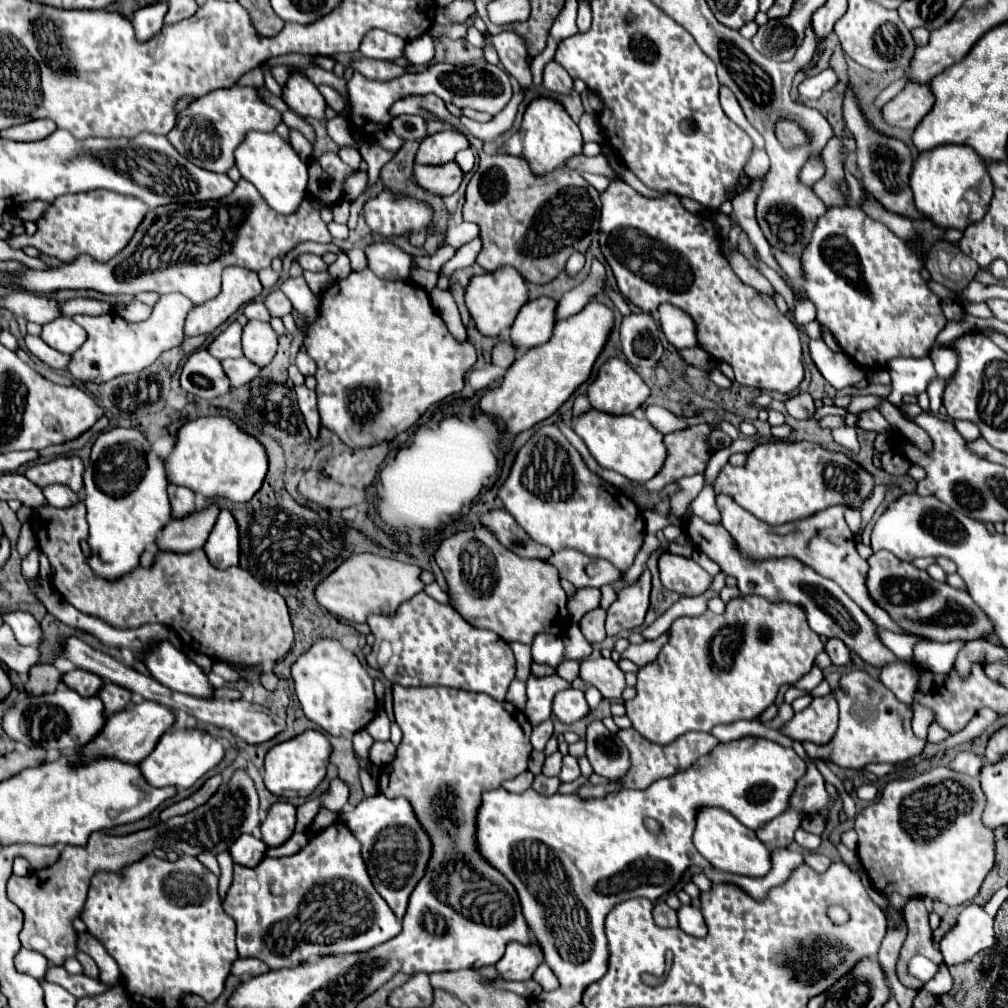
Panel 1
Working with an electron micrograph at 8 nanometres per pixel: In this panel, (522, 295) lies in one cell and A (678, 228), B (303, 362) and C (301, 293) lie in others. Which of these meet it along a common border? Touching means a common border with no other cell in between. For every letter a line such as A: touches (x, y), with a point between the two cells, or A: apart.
A: apart
B: apart
C: apart

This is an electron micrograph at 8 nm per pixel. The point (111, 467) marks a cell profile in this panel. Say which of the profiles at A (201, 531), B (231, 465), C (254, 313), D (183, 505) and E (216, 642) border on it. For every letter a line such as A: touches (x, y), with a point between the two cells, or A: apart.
A: touches (160, 532)
B: touches (165, 470)
C: apart
D: touches (169, 499)
E: touches (107, 577)

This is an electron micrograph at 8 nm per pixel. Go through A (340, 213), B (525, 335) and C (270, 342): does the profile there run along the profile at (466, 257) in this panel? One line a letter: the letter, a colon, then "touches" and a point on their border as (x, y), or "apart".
A: apart
B: apart
C: apart

